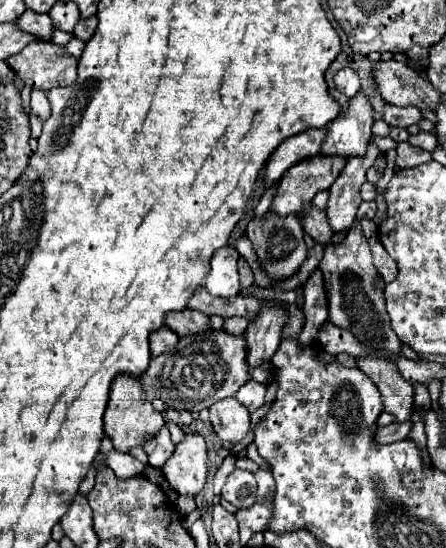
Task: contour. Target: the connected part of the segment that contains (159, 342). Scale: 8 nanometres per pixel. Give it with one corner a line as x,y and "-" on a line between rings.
165,326
159,332
155,332
155,336
151,336
151,354
159,356
167,350
173,350
177,342
179,342
179,336
175,332
171,332
171,328

